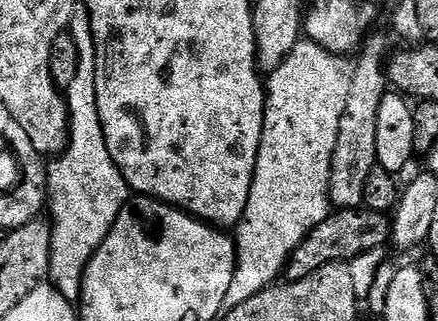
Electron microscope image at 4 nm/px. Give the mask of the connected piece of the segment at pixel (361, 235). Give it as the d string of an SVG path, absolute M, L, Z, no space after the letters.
M359 208L357 210L335 209L292 252L286 262L285 281L304 280L304 276L312 276L316 268L333 262L349 264L354 258L370 249L380 249L391 241L391 219L385 213Z

